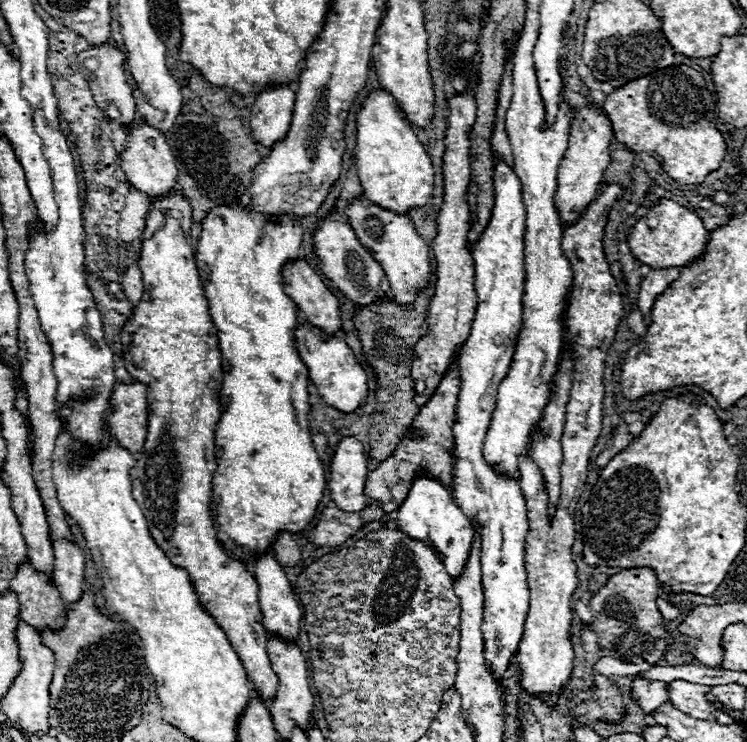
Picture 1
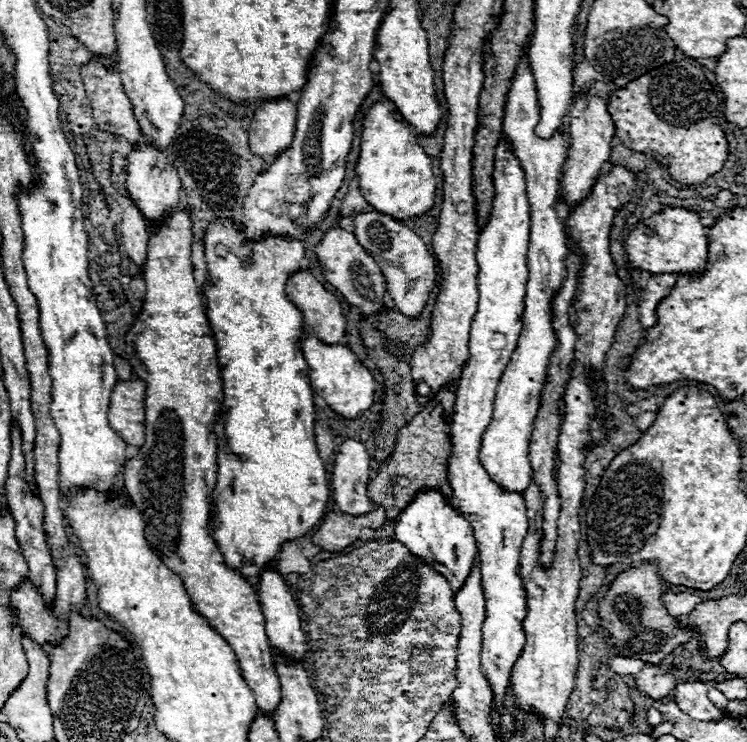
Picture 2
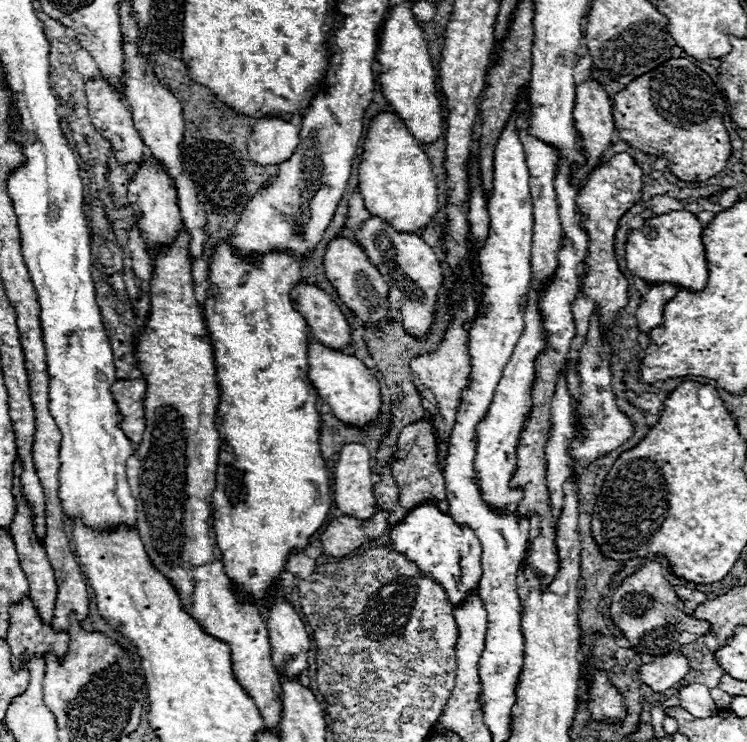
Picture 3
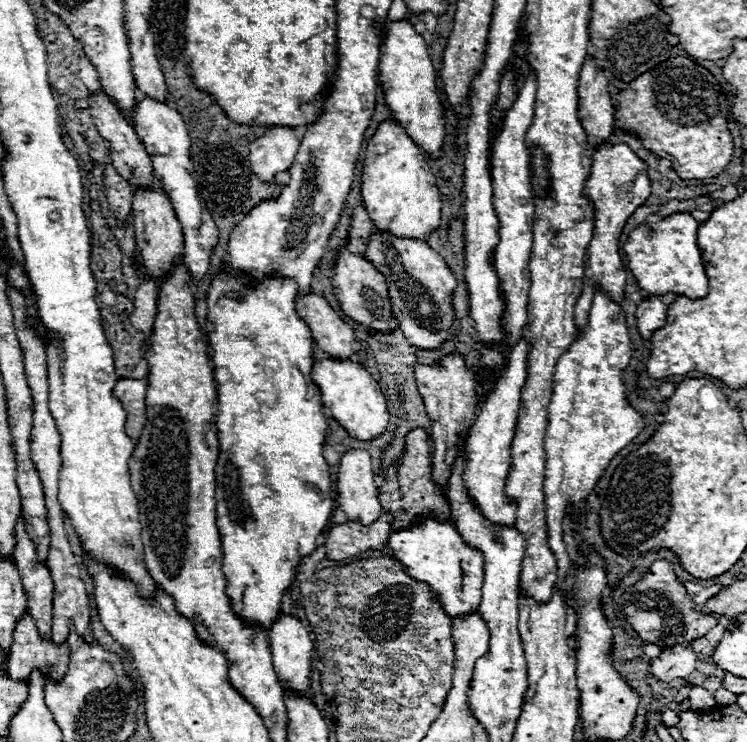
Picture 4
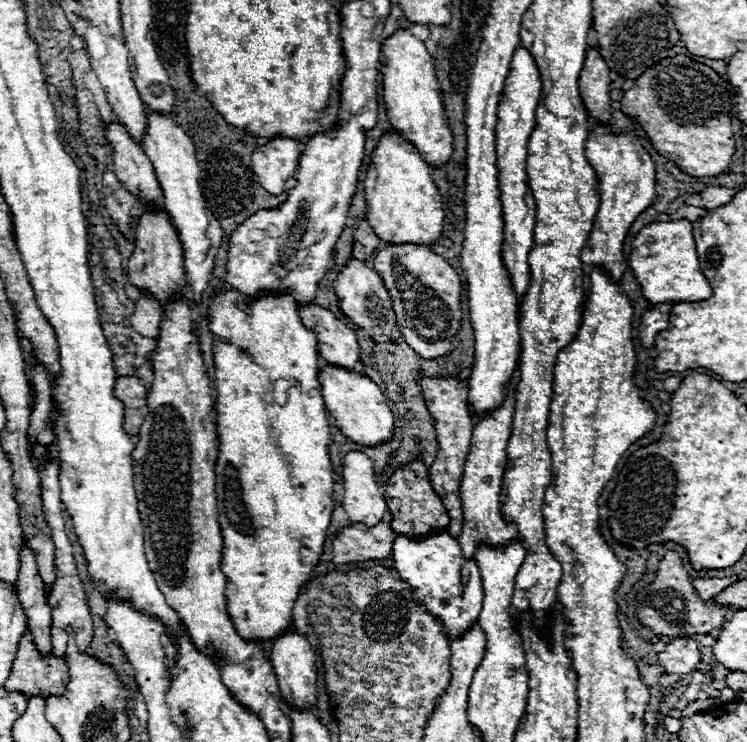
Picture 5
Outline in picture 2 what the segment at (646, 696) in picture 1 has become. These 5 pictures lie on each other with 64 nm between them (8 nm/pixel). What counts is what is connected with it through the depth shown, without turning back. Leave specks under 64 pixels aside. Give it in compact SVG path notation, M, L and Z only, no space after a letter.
M646 664L642 672L636 674L636 688L646 694L652 700L662 700L666 698L672 688L676 686L674 678L674 668L670 666L660 666L660 664Z

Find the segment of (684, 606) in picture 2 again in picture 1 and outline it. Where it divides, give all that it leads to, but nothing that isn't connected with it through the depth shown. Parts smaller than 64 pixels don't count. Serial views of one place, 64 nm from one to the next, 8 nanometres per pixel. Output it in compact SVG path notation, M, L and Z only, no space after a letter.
M658 598L658 610L660 610L660 614L664 616L664 620L666 622L670 622L670 620L674 620L678 614L680 614L680 610L678 610L678 606L672 606L666 598Z

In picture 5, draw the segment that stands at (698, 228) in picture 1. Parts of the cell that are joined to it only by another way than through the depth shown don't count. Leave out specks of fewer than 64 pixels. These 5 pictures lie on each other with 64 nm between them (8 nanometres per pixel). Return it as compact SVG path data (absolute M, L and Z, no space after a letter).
M670 220L644 226L632 240L628 264L642 288L642 294L652 302L700 302L712 296L712 288L702 274L696 254L694 226L690 220Z

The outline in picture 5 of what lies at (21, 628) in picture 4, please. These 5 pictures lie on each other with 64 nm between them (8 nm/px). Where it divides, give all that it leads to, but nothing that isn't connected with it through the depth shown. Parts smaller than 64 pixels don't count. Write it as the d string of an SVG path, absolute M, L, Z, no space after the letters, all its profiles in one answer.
M30 628L24 630L16 658L10 668L10 676L6 680L8 690L20 690L26 698L34 694L42 694L44 698L50 694L60 696L68 684L68 662L66 656L40 656L34 646L34 638Z

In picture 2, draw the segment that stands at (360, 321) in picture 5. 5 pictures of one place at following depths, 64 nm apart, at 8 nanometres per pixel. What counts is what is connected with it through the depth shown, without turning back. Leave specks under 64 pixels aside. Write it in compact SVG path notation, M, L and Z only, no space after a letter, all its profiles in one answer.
M332 226L322 234L320 244L314 248L322 266L322 274L326 280L348 300L348 304L356 306L362 314L372 314L384 310L384 292L386 280L374 262L374 258L358 244L352 232L346 232L340 226Z

